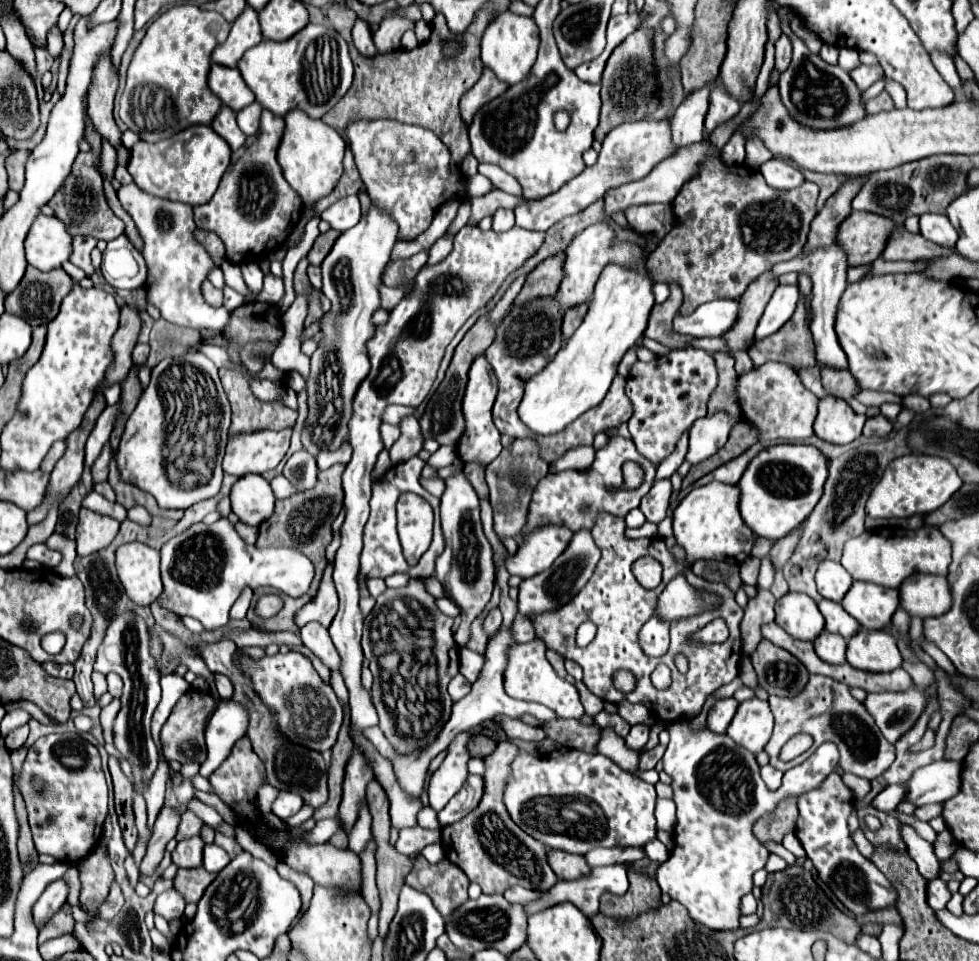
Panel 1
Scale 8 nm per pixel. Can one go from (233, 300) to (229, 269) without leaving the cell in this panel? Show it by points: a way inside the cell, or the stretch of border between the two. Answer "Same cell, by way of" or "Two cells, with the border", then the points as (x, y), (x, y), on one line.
Two cells, with the border (226, 285), (230, 286), (231, 288), (233, 288), (233, 290), (236, 290), (239, 294), (241, 294), (242, 299), (244, 299), (244, 303)

